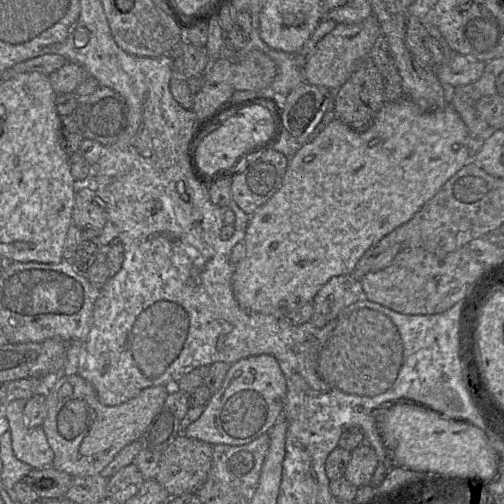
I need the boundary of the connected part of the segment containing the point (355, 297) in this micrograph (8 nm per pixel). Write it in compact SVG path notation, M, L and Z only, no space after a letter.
M353 275L335 276L314 297L314 312L310 322L322 328L336 319L346 307L365 299L360 279Z

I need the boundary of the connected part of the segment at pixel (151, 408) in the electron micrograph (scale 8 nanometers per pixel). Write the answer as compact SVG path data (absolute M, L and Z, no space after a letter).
M61 373L52 378L45 388L47 415L42 424L54 452L52 467L72 477L100 474L123 448L140 438L168 395L166 387L150 387L126 403L108 407L99 401L93 386L79 374Z

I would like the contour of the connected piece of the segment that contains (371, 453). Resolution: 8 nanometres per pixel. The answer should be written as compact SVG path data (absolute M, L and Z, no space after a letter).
M363 443L351 452L351 460L344 477L357 488L368 485L377 465L378 457L375 451L369 444Z

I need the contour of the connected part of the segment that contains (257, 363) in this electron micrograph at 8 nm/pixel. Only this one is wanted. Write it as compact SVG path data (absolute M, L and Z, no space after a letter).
M267 354L251 356L231 365L221 388L212 395L201 417L182 435L212 446L241 446L268 434L282 414L286 380L277 360Z

